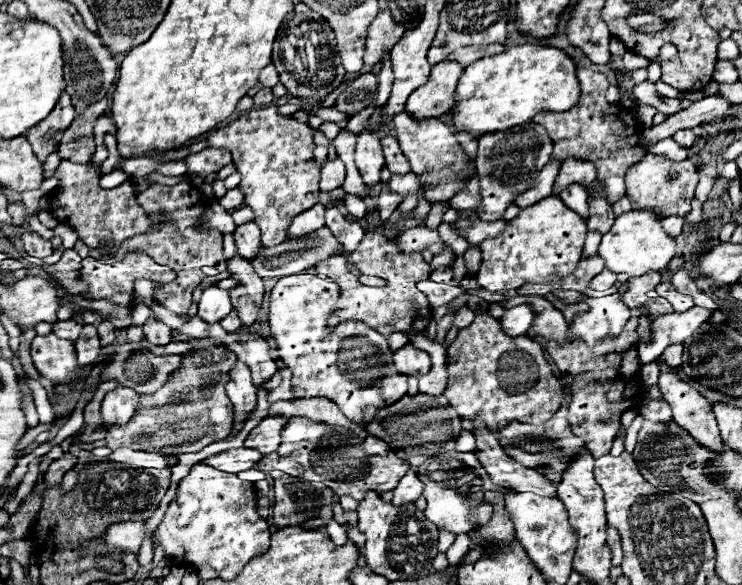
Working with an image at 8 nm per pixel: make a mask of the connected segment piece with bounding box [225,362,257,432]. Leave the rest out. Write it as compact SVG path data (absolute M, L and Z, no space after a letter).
M241 362L235 364L231 370L231 380L227 382L227 396L233 402L233 430L241 430L245 420L251 416L251 412L257 406L257 388L251 382L251 372Z

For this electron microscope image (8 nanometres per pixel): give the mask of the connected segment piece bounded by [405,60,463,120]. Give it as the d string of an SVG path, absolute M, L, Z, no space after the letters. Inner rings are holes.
M443 60L433 66L427 84L419 86L407 100L405 112L415 120L439 118L453 108L453 94L463 68L457 62Z

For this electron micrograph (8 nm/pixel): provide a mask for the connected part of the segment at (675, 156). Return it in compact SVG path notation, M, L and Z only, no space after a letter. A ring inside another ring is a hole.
M672 137L664 139L663 142L661 142L661 146L663 146L664 151L655 151L653 154L665 155L674 161L682 161L683 158L687 158L687 152L681 150L681 148L673 142Z

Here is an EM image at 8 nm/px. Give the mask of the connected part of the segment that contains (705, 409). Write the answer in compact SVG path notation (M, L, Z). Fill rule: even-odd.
M659 362L659 368L661 368L661 374L659 374L657 384L659 384L661 392L663 392L663 398L669 402L669 406L673 410L675 424L681 426L683 430L687 430L699 444L703 444L711 452L723 452L723 442L721 442L721 436L719 436L717 420L715 420L715 416L711 412L711 404L689 382L683 382L677 374L673 374L667 364Z

